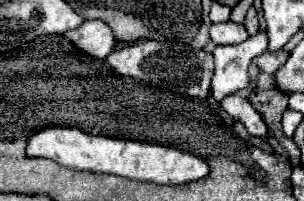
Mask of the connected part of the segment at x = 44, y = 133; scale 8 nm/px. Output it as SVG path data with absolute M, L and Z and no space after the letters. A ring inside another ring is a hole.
M42 128L40 132L32 132L32 136L28 136L26 150L34 152L36 156L56 158L58 164L70 166L74 170L106 172L158 184L185 184L206 178L210 174L208 162L188 150L172 148L166 144L144 144L144 142L132 144L132 142L138 140L90 134L80 128Z

